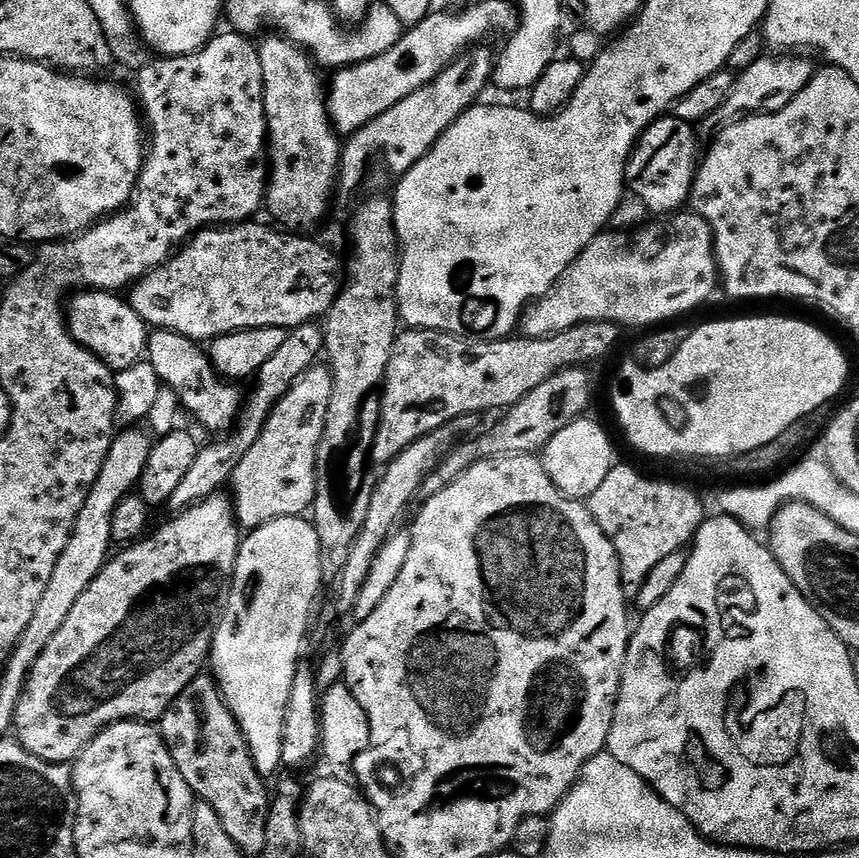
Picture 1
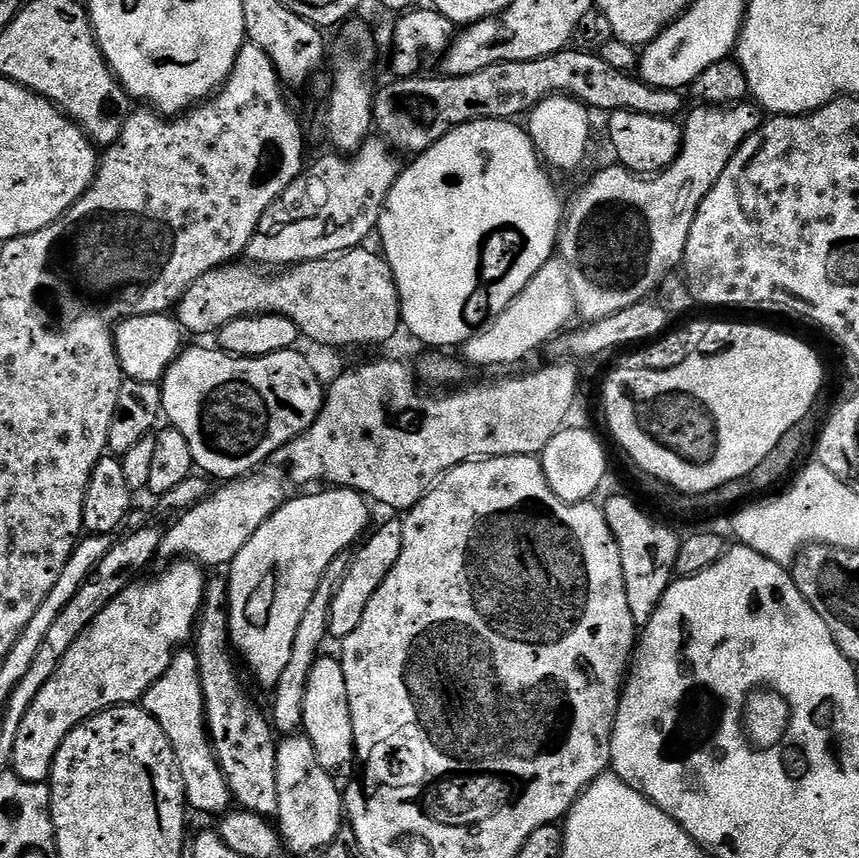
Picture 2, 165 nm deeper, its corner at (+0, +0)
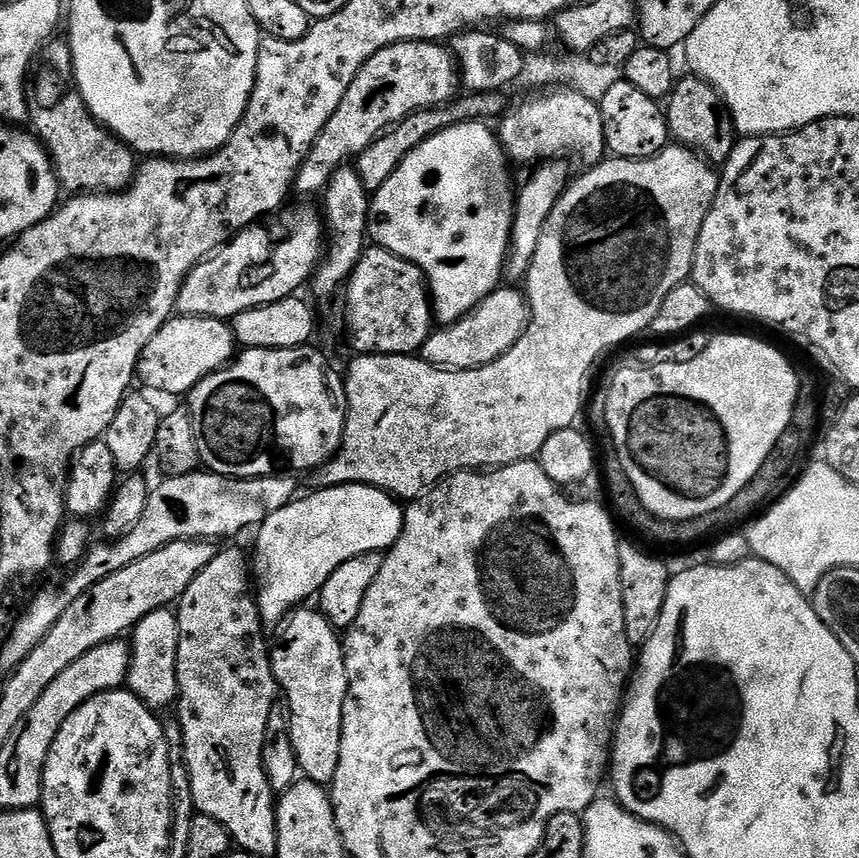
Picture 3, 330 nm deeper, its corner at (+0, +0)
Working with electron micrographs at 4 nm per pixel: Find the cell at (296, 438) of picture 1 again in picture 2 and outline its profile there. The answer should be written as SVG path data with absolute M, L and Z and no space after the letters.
M249 474L221 483L217 492L215 489L193 508L181 511L172 529L164 532L159 559L172 562L177 558L187 558L208 570L220 568L223 564L224 567L231 565L242 546L246 546L257 530L286 503L283 486L272 476L260 475Z

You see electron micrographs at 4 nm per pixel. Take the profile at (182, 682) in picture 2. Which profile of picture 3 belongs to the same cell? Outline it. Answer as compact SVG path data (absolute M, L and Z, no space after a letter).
M171 607L159 608L142 618L131 629L130 659L127 691L133 692L143 704L153 710L168 708L177 703L180 687L176 681L176 651L178 650L178 622Z

